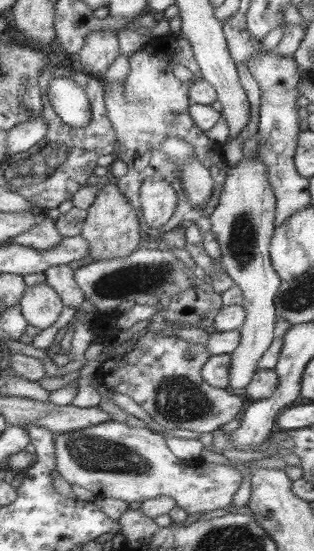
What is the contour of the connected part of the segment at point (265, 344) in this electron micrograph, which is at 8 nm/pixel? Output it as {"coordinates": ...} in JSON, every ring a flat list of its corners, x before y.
{"coordinates":[[257,150,252,159,242,158,237,166,226,172,216,208,211,212,211,232,218,242,220,261,226,274,242,292,245,318,239,326,239,343,231,352,228,386,246,388,257,370,262,353,270,346,275,325,272,298,280,286,280,277,274,271,269,257,270,239,273,236,276,200,266,180,265,165]]}

